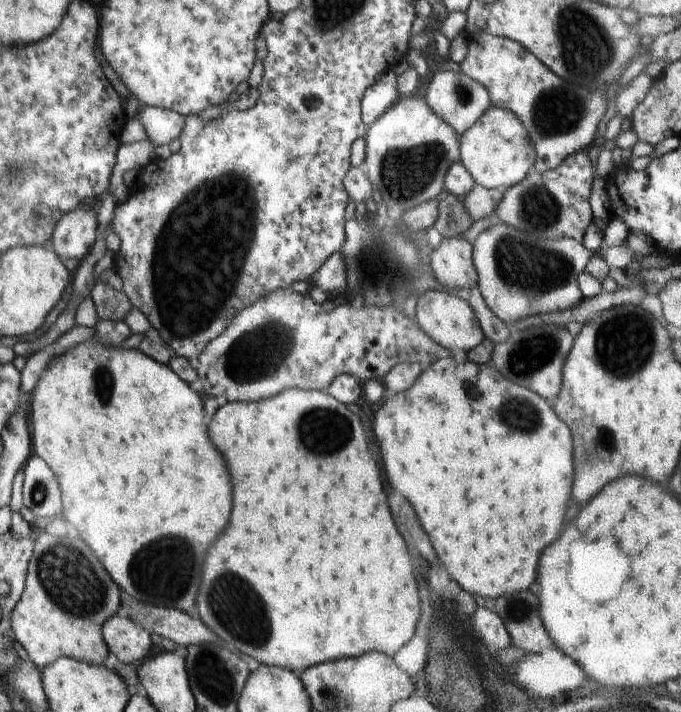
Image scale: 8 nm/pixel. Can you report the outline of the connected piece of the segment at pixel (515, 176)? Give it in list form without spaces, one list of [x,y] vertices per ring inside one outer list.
[[[498,107],[488,108],[474,126],[470,126],[464,134],[460,136],[460,162],[462,166],[470,172],[475,185],[484,186],[484,188],[496,189],[506,192],[506,188],[518,184],[528,176],[528,172],[534,166],[534,144],[528,138],[528,130],[522,126],[522,122],[508,109]]]

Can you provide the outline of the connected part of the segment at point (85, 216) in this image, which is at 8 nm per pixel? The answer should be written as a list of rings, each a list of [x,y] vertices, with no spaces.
[[[80,203],[76,210],[72,210],[57,222],[50,248],[54,249],[61,261],[68,258],[81,261],[89,254],[96,240],[96,215],[97,212],[84,208]]]

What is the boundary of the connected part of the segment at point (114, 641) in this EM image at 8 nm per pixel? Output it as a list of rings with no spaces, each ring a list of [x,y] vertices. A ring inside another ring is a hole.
[[[118,614],[108,617],[102,624],[102,638],[120,662],[140,664],[152,646],[150,632],[136,626],[130,619]]]

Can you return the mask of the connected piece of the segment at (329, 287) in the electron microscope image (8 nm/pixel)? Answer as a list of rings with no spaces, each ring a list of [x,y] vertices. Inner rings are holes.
[[[334,252],[330,258],[310,278],[312,286],[316,286],[324,292],[344,292],[347,287],[346,264],[342,260],[340,252]]]

